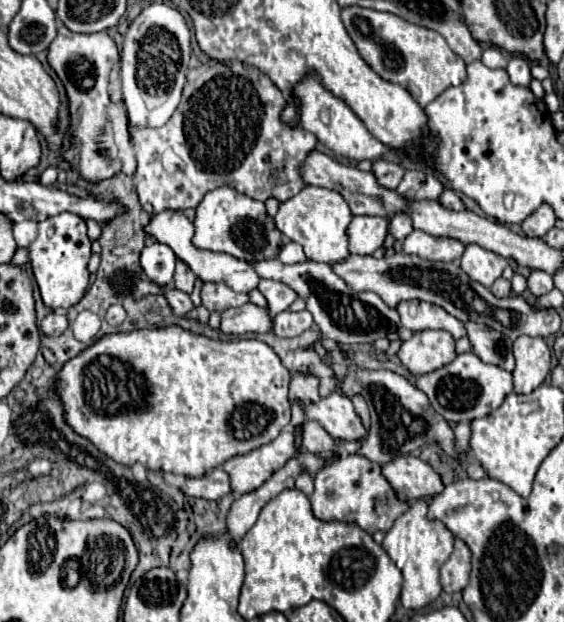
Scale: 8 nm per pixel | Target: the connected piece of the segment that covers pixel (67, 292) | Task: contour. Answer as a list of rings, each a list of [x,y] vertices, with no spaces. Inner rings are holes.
[[[58,213],[38,223],[38,235],[28,245],[30,265],[36,283],[42,293],[42,301],[50,309],[70,309],[76,305],[88,287],[88,259],[90,259],[90,239],[86,235],[86,223],[74,213]]]

